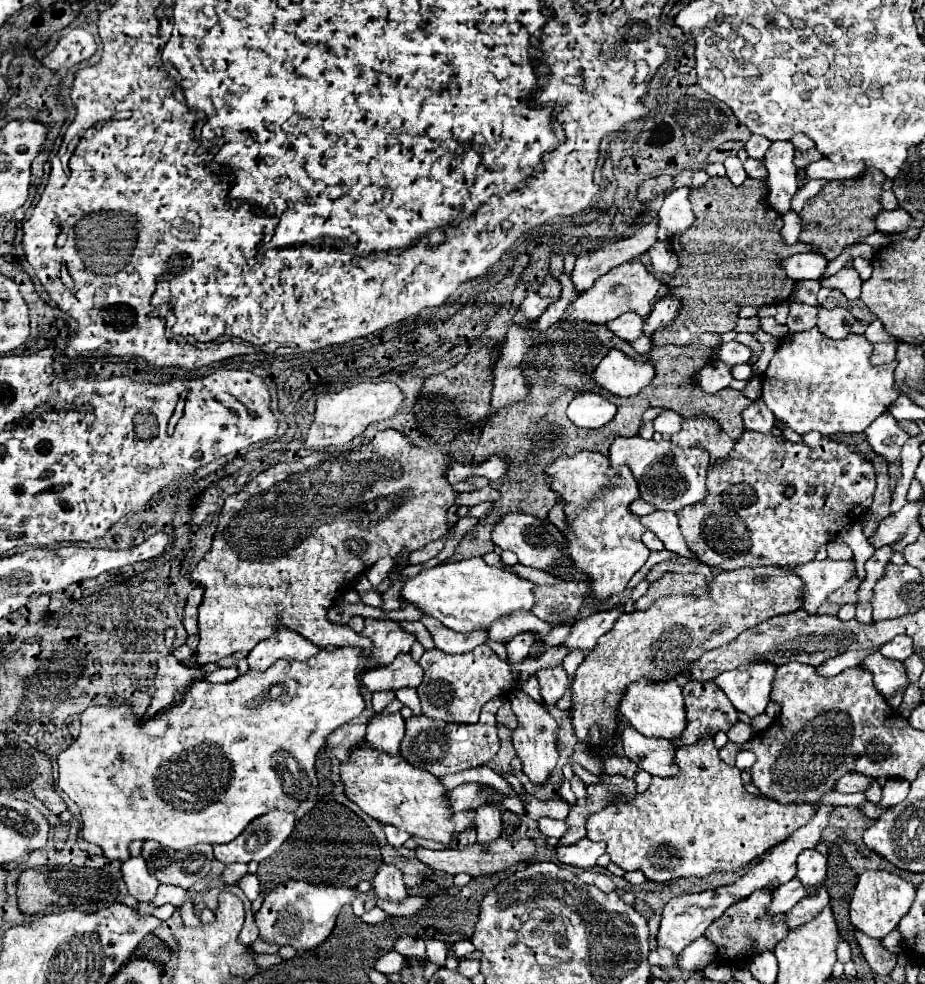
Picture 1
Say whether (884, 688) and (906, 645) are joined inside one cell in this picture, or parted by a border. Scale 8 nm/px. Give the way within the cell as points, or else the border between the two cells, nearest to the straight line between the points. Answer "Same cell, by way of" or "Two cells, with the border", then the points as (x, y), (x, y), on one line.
Two cells, with the border (879, 649), (879, 651), (884, 656), (887, 656), (892, 660), (902, 661)

